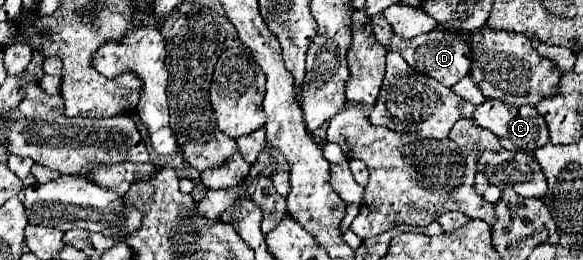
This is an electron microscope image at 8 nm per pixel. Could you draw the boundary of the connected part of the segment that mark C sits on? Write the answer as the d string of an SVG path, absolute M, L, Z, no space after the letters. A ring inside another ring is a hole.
M487 99L483 105L479 105L475 109L473 119L479 127L493 131L499 137L499 143L507 151L525 151L531 155L535 149L549 143L547 125L535 107L505 107L505 103L499 103L495 99Z

